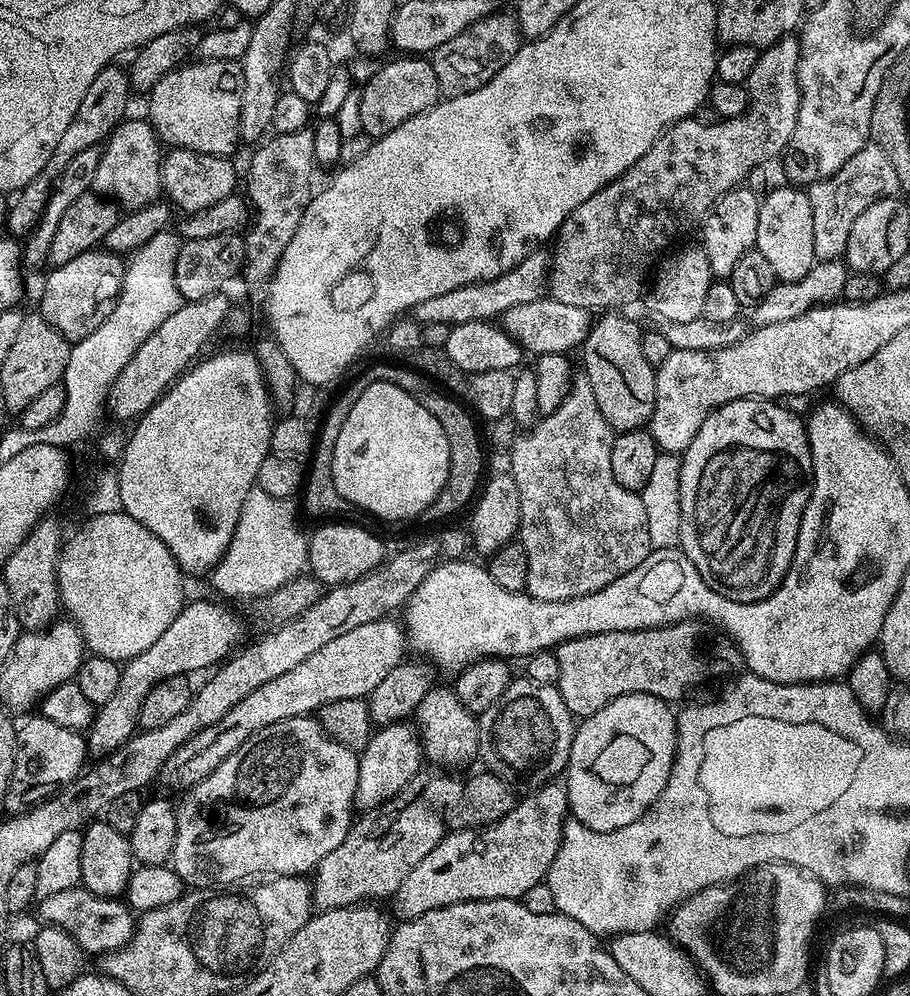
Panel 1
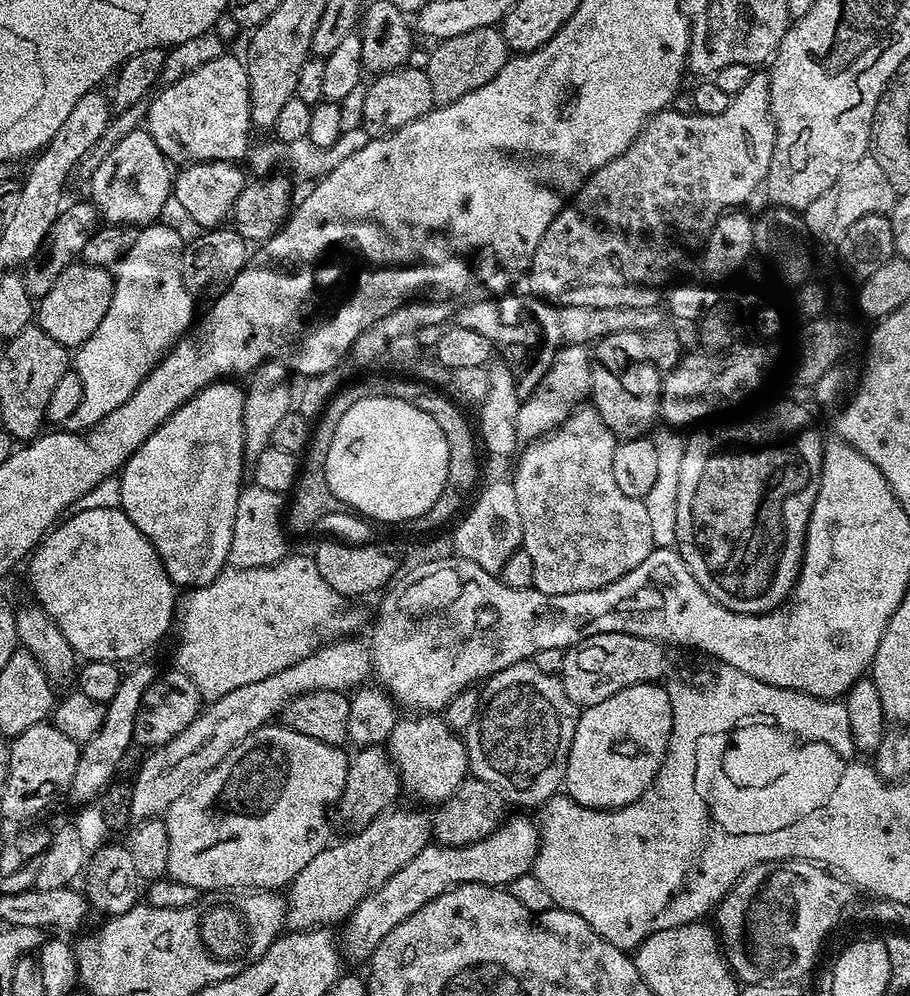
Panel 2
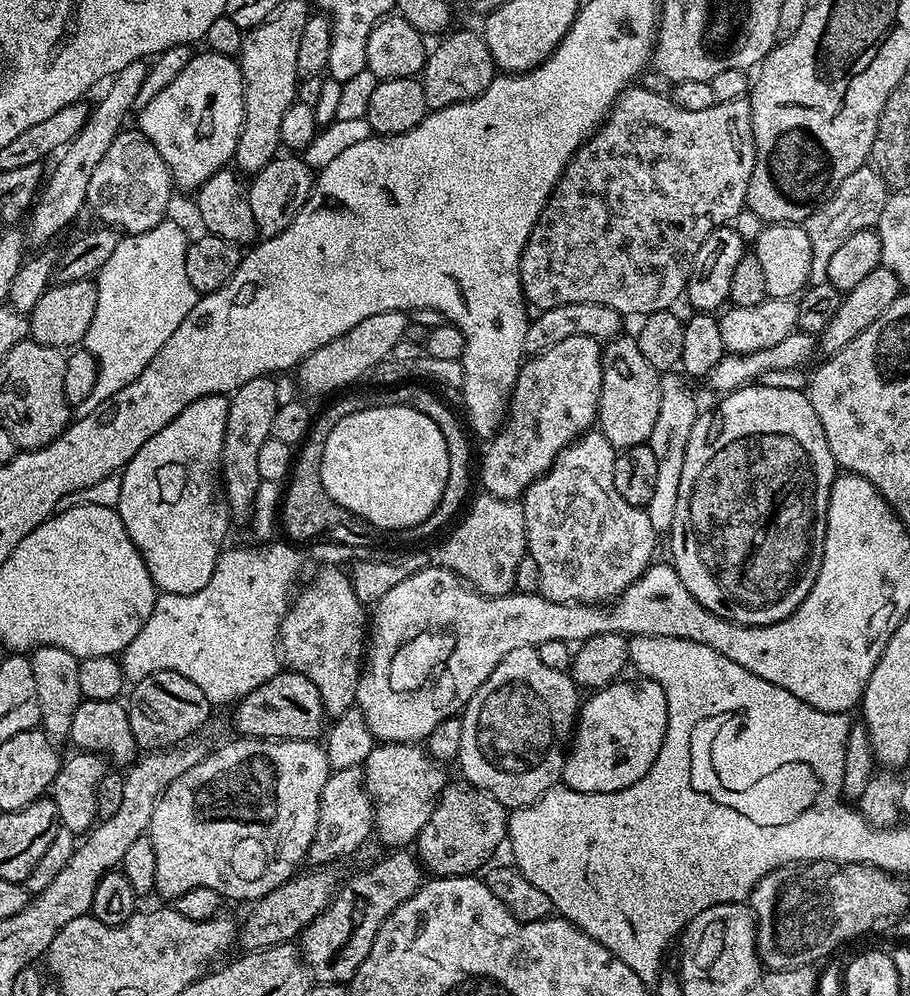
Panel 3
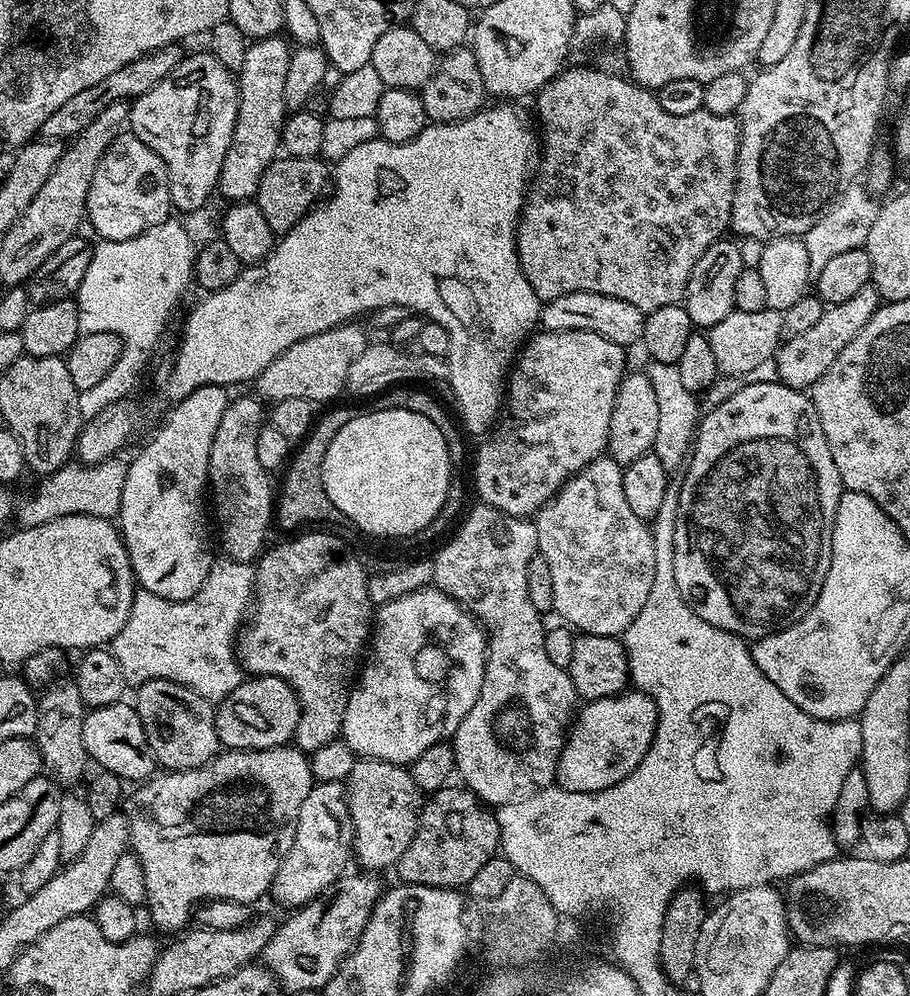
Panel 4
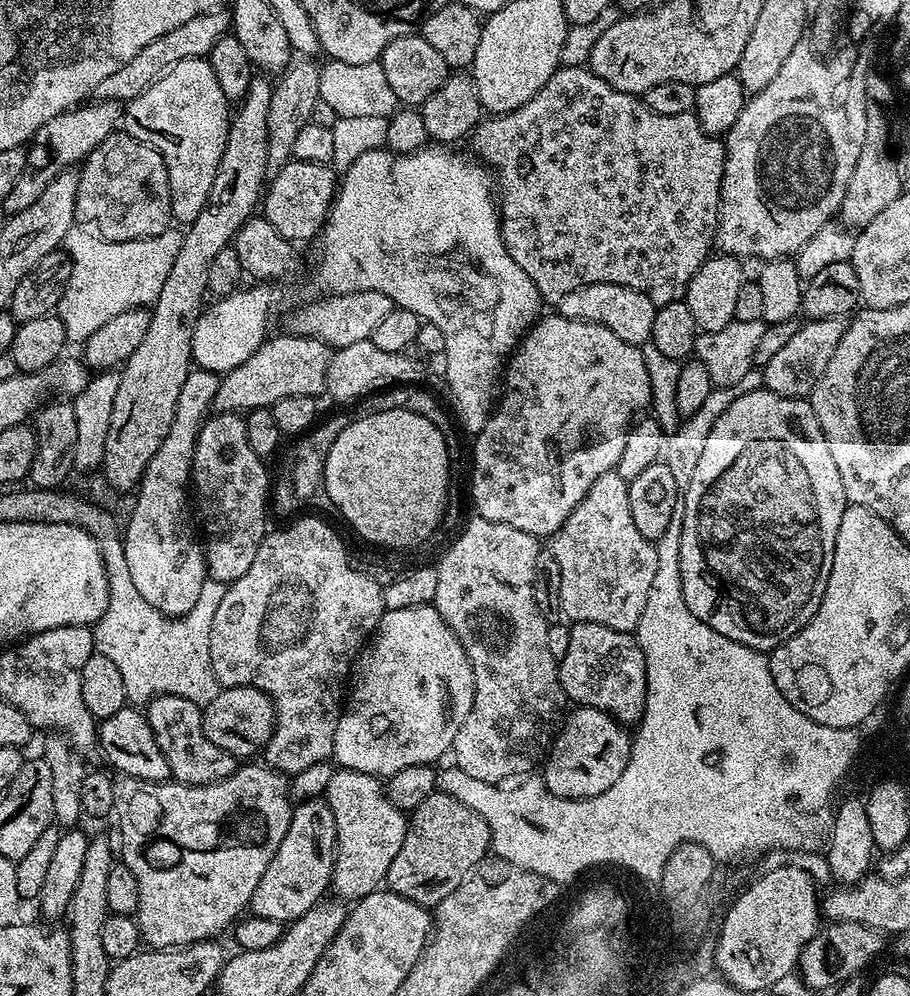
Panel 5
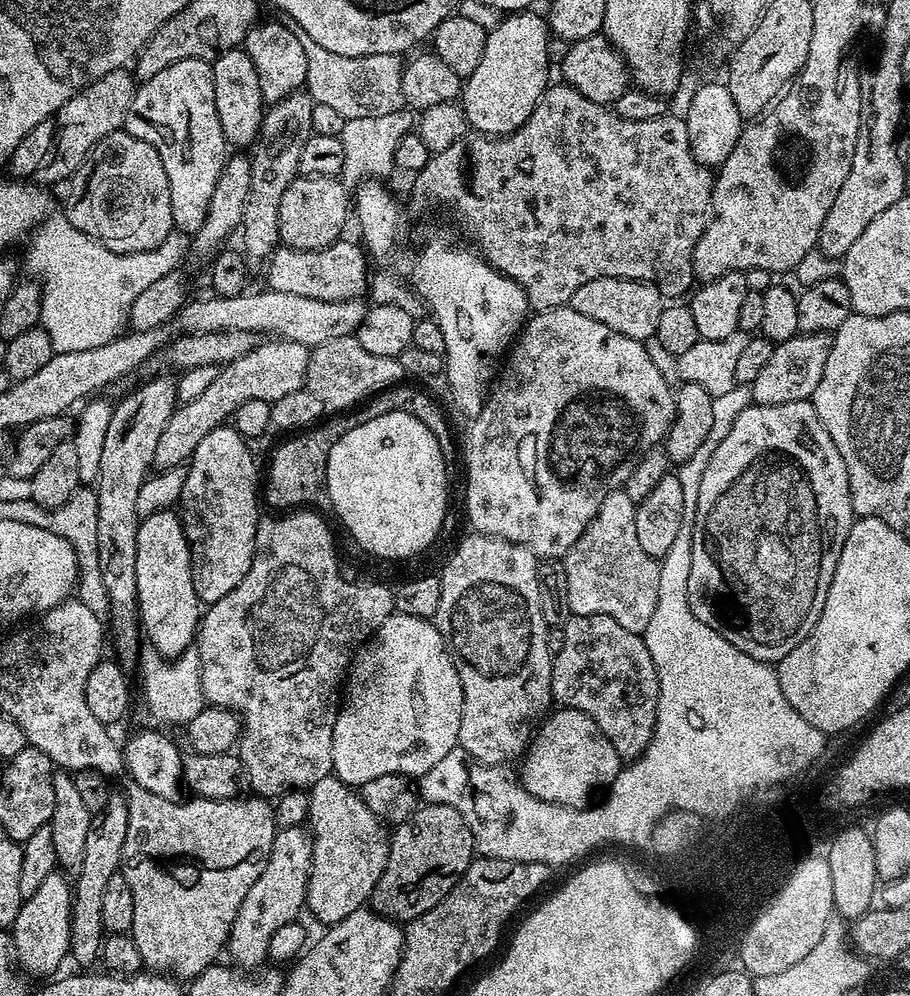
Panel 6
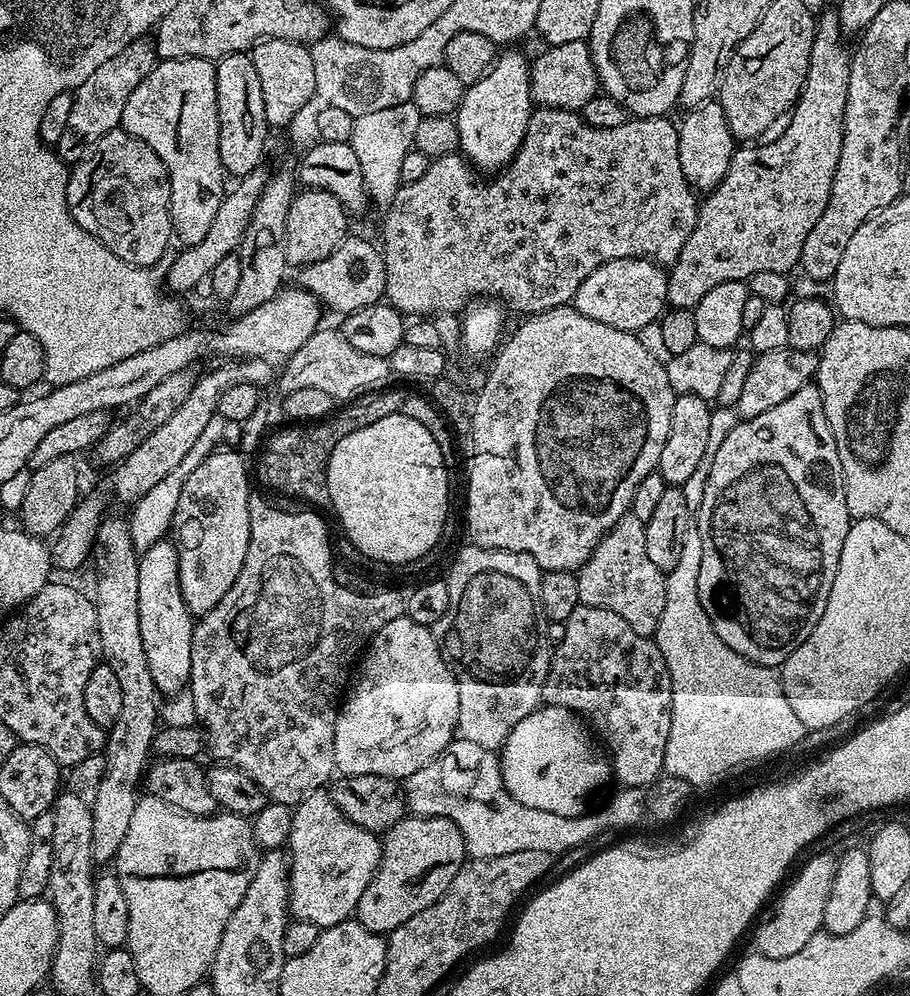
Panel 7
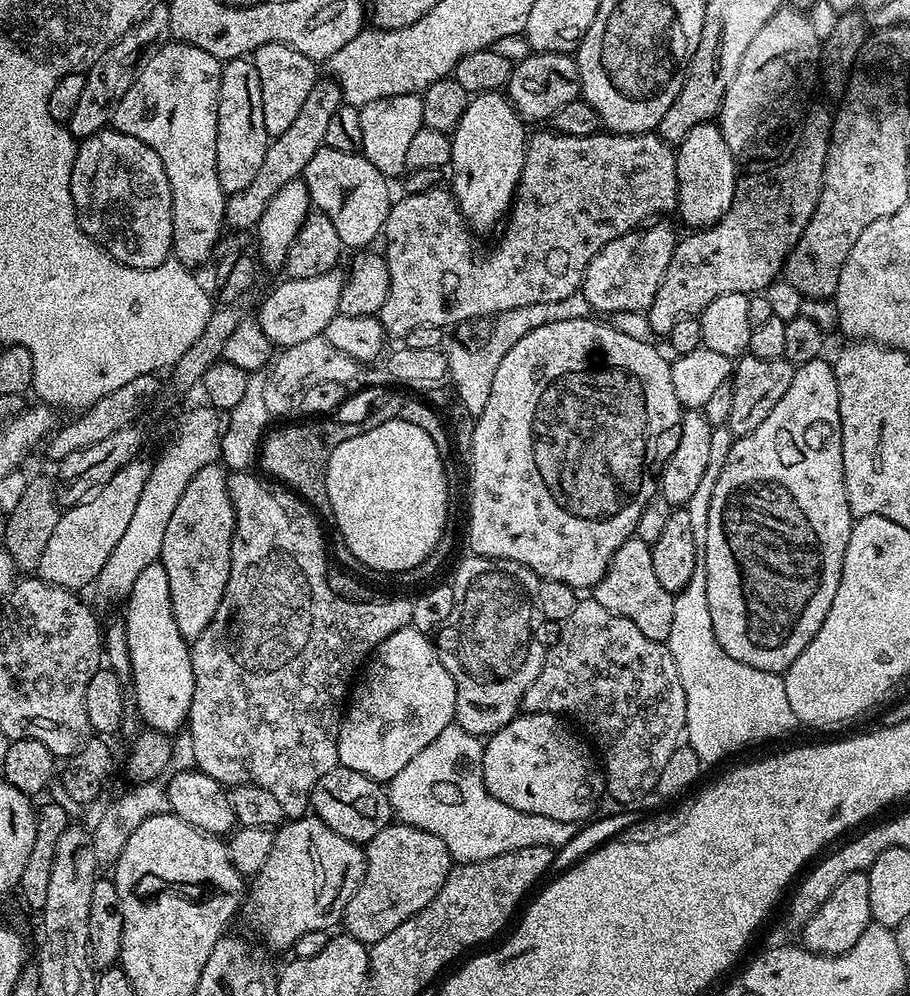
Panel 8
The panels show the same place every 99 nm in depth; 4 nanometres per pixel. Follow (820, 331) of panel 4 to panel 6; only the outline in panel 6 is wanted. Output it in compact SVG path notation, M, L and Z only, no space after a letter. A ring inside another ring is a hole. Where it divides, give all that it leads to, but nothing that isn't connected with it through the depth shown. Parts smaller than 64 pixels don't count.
M806 332L777 343L770 354L770 362L759 372L752 383L752 403L762 406L782 406L786 402L811 400L818 382L822 382L822 370L826 370L826 358L830 358L832 336L826 332Z

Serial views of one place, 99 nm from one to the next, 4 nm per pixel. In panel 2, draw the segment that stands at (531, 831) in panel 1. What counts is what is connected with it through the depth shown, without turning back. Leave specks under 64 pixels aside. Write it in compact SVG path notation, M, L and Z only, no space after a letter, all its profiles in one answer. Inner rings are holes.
M520 815L524 816L516 816L513 820L511 818L505 819L496 831L473 844L467 844L461 848L445 848L435 842L430 842L425 848L418 850L418 854L414 854L414 858L410 858L410 862L406 862L406 866L402 866L402 870L398 870L398 874L394 874L382 887L371 892L350 913L348 919L343 921L344 933L339 933L338 936L338 947L343 959L347 963L349 960L352 964L362 963L361 965L371 961L374 950L380 945L382 938L386 938L386 934L390 934L390 930L394 930L394 926L398 926L398 922L410 918L410 914L422 910L422 906L426 906L426 902L430 902L446 890L457 888L460 884L510 886L518 877L529 875L532 870L532 863L536 860L536 855L540 849L540 826L533 817L532 820L528 817L531 815Z

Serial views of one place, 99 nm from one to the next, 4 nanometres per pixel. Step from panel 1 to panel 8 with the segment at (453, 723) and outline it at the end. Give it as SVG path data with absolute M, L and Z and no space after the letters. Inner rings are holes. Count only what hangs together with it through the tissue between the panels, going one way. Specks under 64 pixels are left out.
M315 814L303 816L300 820L288 820L275 829L270 858L266 858L262 870L258 870L256 875L251 877L250 887L242 900L242 916L244 912L247 927L261 941L265 940L266 934L262 934L262 928L258 930L255 924L264 926L268 920L272 920L272 946L288 948L294 942L298 942L302 934L314 930L328 932L335 924L337 927L344 919L346 902L350 902L363 877L364 848L361 845L342 838L342 834L334 834L334 830L330 830L330 826L326 826L326 822L322 822Z

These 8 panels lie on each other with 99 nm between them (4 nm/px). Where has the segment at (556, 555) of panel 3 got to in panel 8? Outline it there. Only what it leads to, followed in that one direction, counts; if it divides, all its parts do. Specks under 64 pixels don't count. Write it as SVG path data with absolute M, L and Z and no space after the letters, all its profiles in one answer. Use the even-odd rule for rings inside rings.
M635 538L622 542L610 562L604 577L596 584L594 598L610 614L630 618L646 638L667 641L670 626L674 622L673 593L662 590L658 577L654 574L654 558L649 544Z

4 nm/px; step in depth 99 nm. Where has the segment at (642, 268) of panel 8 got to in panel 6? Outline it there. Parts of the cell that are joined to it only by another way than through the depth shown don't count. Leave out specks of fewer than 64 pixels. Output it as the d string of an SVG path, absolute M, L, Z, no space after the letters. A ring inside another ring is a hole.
M594 278L594 282L586 282L586 286L580 286L569 300L569 307L580 314L602 322L612 330L634 338L641 342L651 339L657 330L658 318L661 317L661 310L664 307L664 297L654 284L647 284L641 280L627 280L626 278Z

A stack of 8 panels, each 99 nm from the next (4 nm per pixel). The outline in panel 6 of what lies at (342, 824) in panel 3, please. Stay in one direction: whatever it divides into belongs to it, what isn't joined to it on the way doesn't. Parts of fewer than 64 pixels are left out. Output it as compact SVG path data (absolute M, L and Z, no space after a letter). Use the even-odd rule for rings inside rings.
M307 827L280 828L274 838L274 846L270 846L270 858L266 858L266 866L262 866L262 874L250 886L246 898L242 898L242 906L238 906L238 918L234 918L234 926L228 935L226 956L235 967L241 970L256 970L268 960L268 947L274 930L286 926L286 922L296 920L299 912L306 908L308 898L308 875L312 869L312 837Z

